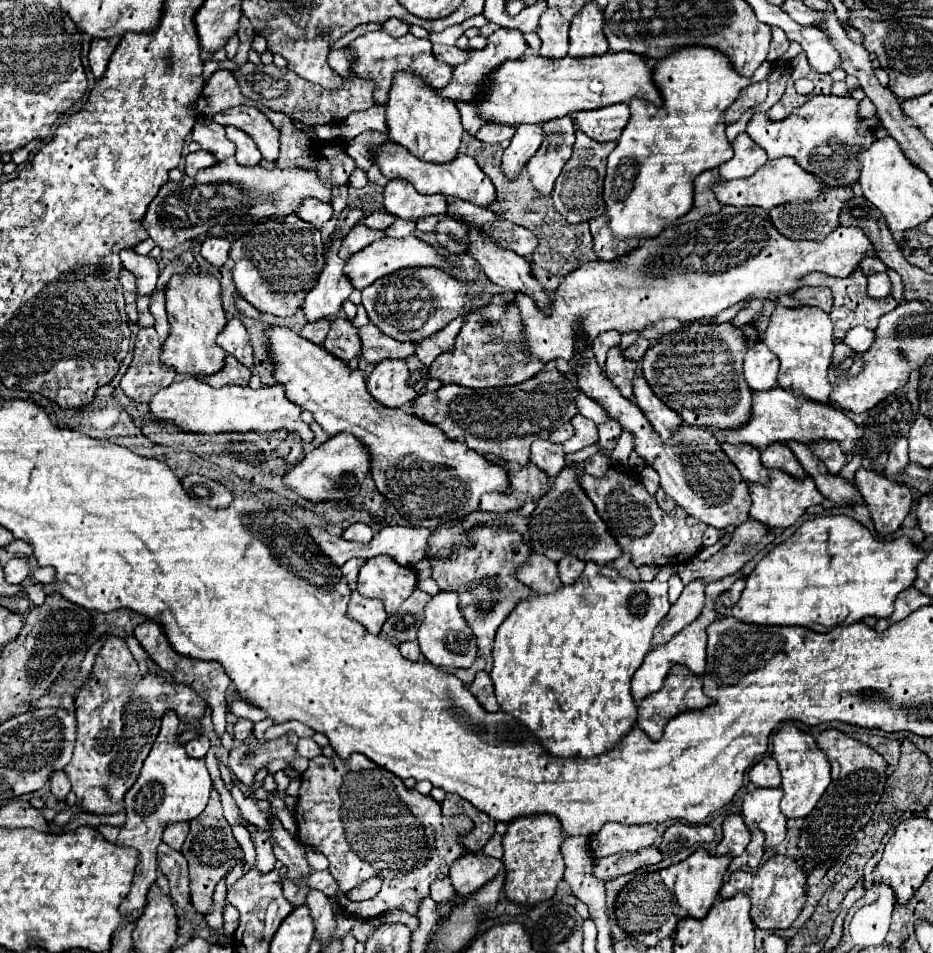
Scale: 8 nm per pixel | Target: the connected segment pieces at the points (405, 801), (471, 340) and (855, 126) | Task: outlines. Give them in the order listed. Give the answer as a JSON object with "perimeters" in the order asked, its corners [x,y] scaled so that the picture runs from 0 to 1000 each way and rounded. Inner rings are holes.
{"perimeters":[[[[377,791],[373,797],[362,793],[349,795],[339,793],[332,797],[330,808],[326,810],[324,825],[322,825],[322,848],[317,848],[317,863],[319,863],[319,881],[328,888],[334,888],[349,896],[354,902],[354,917],[362,925],[364,938],[362,946],[364,953],[375,957],[379,963],[405,963],[416,955],[433,953],[439,959],[448,957],[448,946],[461,938],[461,928],[467,921],[478,921],[482,907],[497,896],[497,890],[491,886],[491,877],[504,873],[506,863],[502,856],[474,856],[472,844],[465,842],[461,835],[452,835],[446,829],[433,825],[433,821],[422,814],[420,810],[403,804],[388,791]],[[397,919],[409,921],[409,936],[390,946],[373,946],[371,936],[394,923]]],[[[542,311],[544,323],[536,336],[523,336],[508,325],[497,329],[497,340],[489,353],[489,363],[484,369],[476,369],[460,385],[462,397],[474,403],[489,401],[499,407],[534,407],[557,403],[577,390],[585,388],[581,378],[572,378],[559,369],[559,332],[549,311]]],[[[870,101],[842,126],[825,128],[819,120],[806,122],[800,141],[821,157],[823,166],[851,166],[864,180],[881,187],[887,197],[907,197],[920,191],[920,155],[930,155],[939,145],[935,134],[922,130],[920,105],[898,101]]]]}

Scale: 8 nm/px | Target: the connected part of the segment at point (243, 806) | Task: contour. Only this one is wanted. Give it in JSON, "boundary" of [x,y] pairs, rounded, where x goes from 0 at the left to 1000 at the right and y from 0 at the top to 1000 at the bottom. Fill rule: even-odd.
{"boundary":[[[251,823],[251,827],[249,827],[249,837],[251,837],[251,842],[255,844],[259,856],[262,856],[268,865],[272,865],[272,867],[277,867],[277,869],[281,869],[281,871],[289,871],[289,867],[292,867],[289,854],[283,852],[283,850],[279,850],[279,848],[274,846],[274,839],[272,839],[272,837],[262,837],[259,829],[257,829],[253,823]]]}

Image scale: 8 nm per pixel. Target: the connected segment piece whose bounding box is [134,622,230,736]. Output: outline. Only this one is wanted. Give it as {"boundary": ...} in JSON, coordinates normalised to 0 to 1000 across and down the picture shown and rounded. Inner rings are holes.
{"boundary":[[[152,653],[148,655],[148,659],[144,661],[146,672],[150,674],[150,678],[159,684],[159,688],[180,707],[184,709],[184,714],[195,716],[206,720],[214,732],[219,732],[223,737],[223,741],[227,743],[227,758],[229,758],[229,768],[236,772],[242,766],[242,724],[247,722],[247,711],[240,705],[240,701],[234,695],[217,695],[217,693],[206,693],[199,688],[193,688],[184,682],[184,678],[180,676],[174,659],[169,659],[167,653]]]}

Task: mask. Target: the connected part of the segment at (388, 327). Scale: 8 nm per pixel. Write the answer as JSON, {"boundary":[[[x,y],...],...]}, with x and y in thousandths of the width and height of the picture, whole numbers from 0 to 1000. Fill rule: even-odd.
{"boundary":[[[429,281],[390,302],[388,321],[399,340],[403,340],[412,350],[429,359],[450,359],[472,348],[489,332],[497,329],[504,317],[512,313],[508,306],[510,302],[512,296],[491,296],[472,281]]]}

